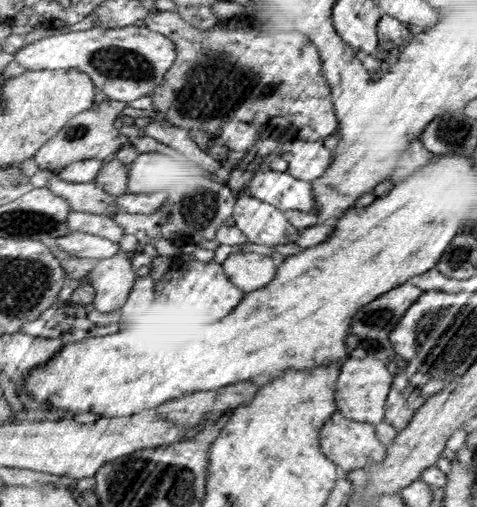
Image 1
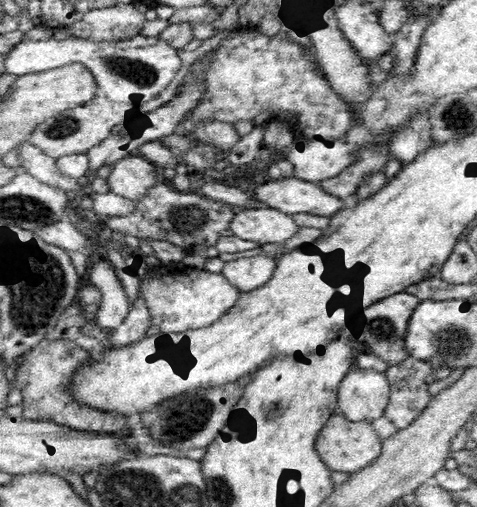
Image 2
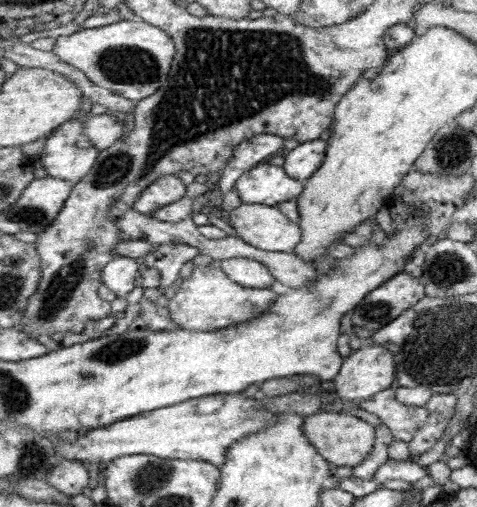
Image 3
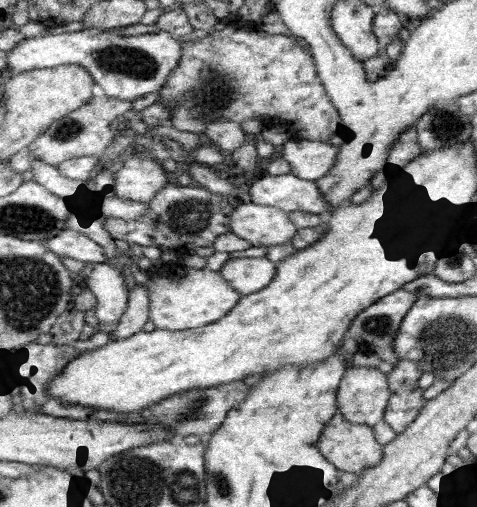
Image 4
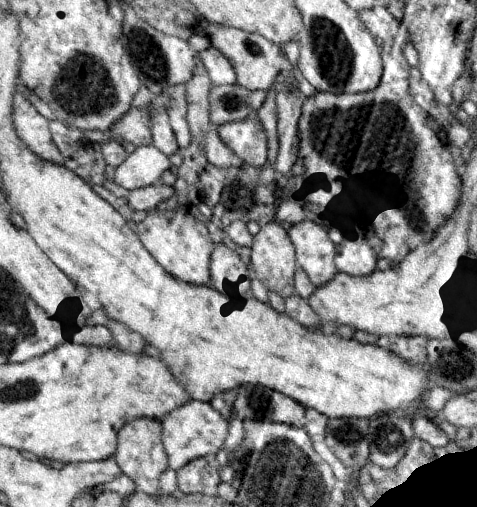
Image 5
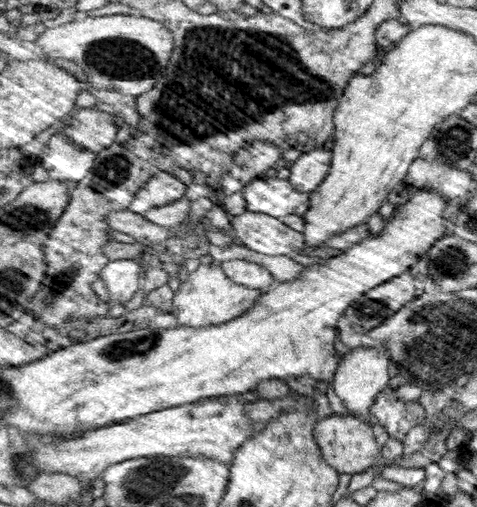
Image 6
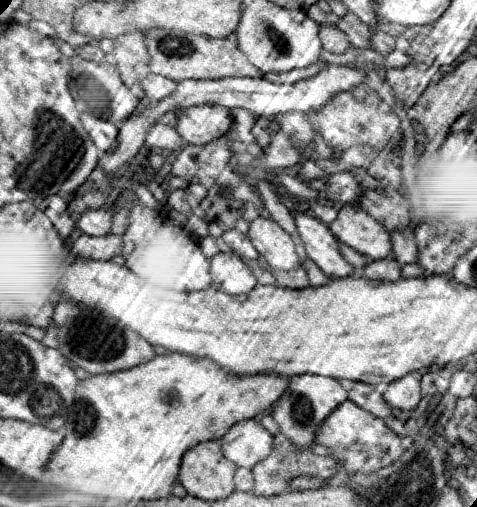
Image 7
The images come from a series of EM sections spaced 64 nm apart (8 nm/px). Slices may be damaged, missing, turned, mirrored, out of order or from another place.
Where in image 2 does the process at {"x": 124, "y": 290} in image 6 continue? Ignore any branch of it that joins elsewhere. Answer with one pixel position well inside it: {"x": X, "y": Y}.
{"x": 116, "y": 305}

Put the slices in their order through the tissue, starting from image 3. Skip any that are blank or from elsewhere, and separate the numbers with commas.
3, 6, 5, 1, 4, 2, 7

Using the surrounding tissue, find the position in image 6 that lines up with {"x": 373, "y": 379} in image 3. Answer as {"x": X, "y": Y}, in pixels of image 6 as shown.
{"x": 370, "y": 378}

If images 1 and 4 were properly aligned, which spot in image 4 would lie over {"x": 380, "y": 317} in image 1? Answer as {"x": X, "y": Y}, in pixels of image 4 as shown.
{"x": 378, "y": 321}

